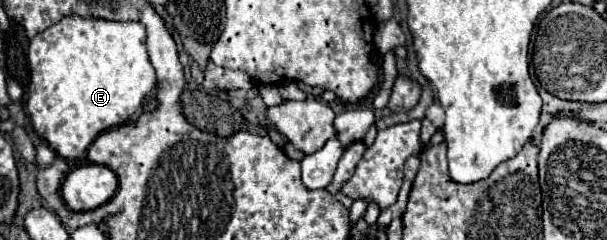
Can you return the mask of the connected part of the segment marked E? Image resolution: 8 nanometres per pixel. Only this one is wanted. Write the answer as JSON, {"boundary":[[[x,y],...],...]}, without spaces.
{"boundary":[[[69,16],[45,32],[39,32],[29,44],[27,58],[31,68],[31,84],[25,108],[33,128],[41,138],[47,140],[49,148],[55,150],[57,156],[71,164],[71,170],[61,184],[61,196],[67,208],[73,212],[95,210],[117,190],[117,176],[109,168],[89,164],[85,160],[87,148],[101,132],[127,122],[141,106],[143,98],[155,88],[155,70],[145,48],[145,26],[141,22],[109,22]]]}

